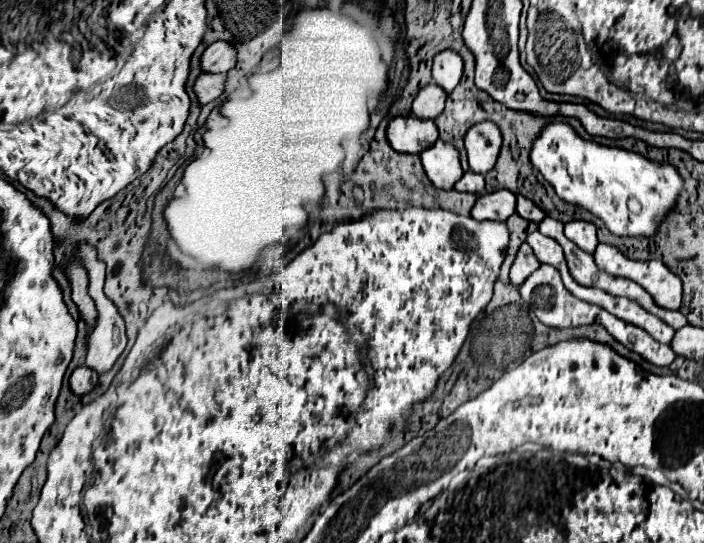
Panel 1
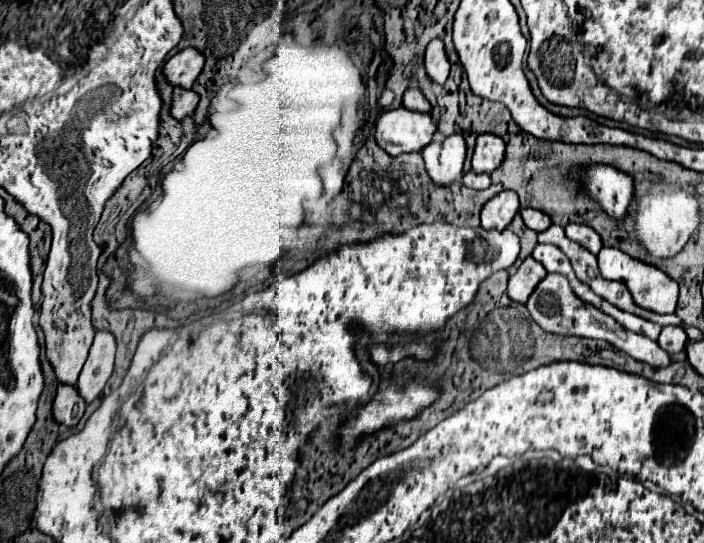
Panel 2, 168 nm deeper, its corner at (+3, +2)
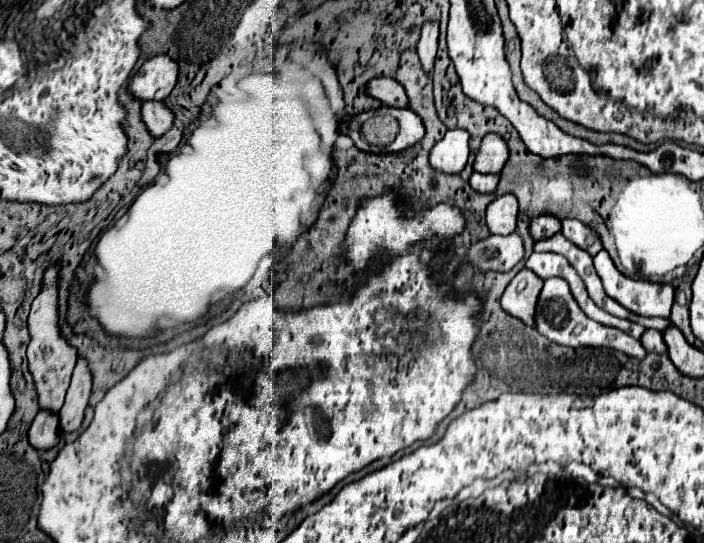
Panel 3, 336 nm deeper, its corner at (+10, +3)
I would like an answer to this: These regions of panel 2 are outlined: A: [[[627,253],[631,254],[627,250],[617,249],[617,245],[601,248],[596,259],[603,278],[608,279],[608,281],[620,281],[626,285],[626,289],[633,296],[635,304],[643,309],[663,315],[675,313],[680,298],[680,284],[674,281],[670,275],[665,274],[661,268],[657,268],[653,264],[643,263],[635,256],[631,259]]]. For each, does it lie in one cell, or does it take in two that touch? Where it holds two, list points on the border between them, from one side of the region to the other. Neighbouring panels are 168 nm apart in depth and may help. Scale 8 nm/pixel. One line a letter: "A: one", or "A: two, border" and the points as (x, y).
A: one

